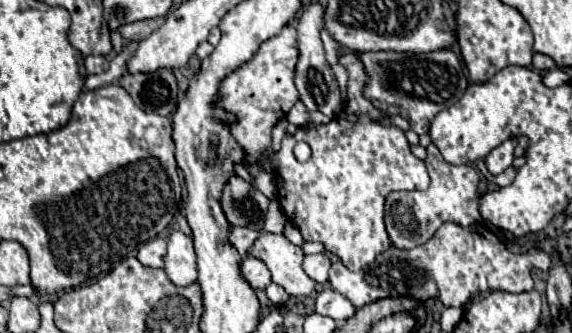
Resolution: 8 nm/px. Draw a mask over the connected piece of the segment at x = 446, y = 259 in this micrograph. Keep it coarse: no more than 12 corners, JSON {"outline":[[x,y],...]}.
{"outline":[[444,223],[376,265],[330,267],[356,309],[386,297],[466,307],[534,289],[542,251],[516,255],[484,225]]}

